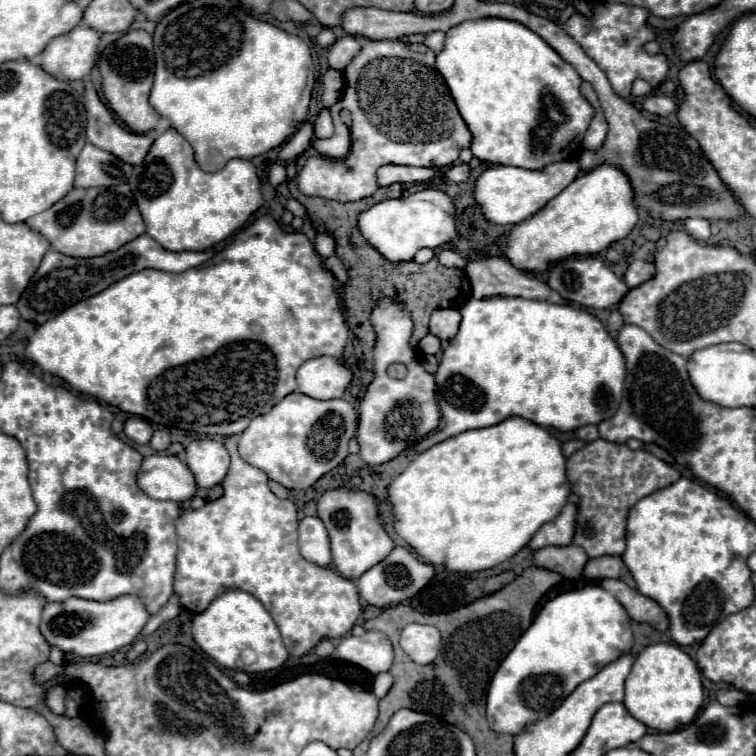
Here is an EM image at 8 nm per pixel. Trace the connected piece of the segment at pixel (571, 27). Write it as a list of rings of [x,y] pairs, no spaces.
[[[599,2],[593,6],[593,20],[587,20],[585,16],[573,14],[565,24],[565,32],[589,52],[589,58],[597,62],[597,66],[607,74],[613,90],[627,98],[631,92],[631,84],[635,78],[647,80],[653,88],[659,86],[667,78],[667,58],[665,54],[647,54],[643,50],[643,44],[653,40],[655,34],[647,26],[649,12],[645,8],[627,6],[627,4],[613,4],[613,2]]]

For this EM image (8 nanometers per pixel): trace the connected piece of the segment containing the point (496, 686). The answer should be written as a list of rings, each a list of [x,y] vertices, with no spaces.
[[[599,584],[559,594],[539,610],[529,630],[519,638],[515,648],[507,654],[507,658],[497,668],[487,692],[489,726],[495,732],[505,732],[505,734],[521,732],[529,722],[541,720],[549,716],[555,708],[559,708],[561,702],[581,682],[593,678],[597,672],[601,672],[601,668],[609,666],[613,660],[631,652],[631,646],[633,646],[633,632],[625,608]]]

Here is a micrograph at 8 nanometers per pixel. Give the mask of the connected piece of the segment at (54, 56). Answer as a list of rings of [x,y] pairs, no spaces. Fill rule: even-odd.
[[[77,26],[47,44],[41,54],[41,68],[61,80],[83,80],[95,64],[97,44],[99,34],[95,30]]]

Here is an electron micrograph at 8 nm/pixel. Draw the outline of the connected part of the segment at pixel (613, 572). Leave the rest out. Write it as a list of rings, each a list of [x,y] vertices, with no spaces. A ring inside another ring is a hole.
[[[601,556],[601,558],[593,558],[585,564],[583,576],[587,580],[605,580],[605,578],[615,578],[615,580],[623,580],[629,586],[633,586],[633,578],[629,574],[629,570],[625,568],[623,560],[619,556]]]

